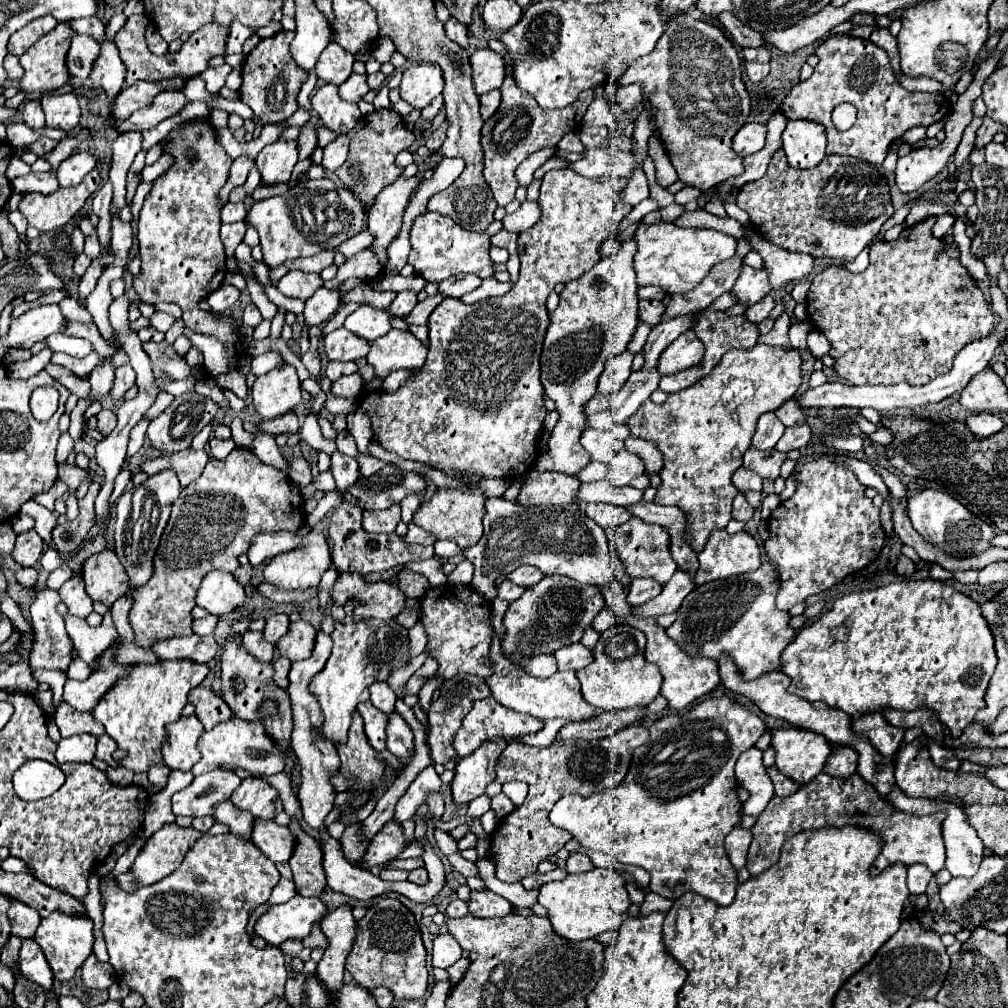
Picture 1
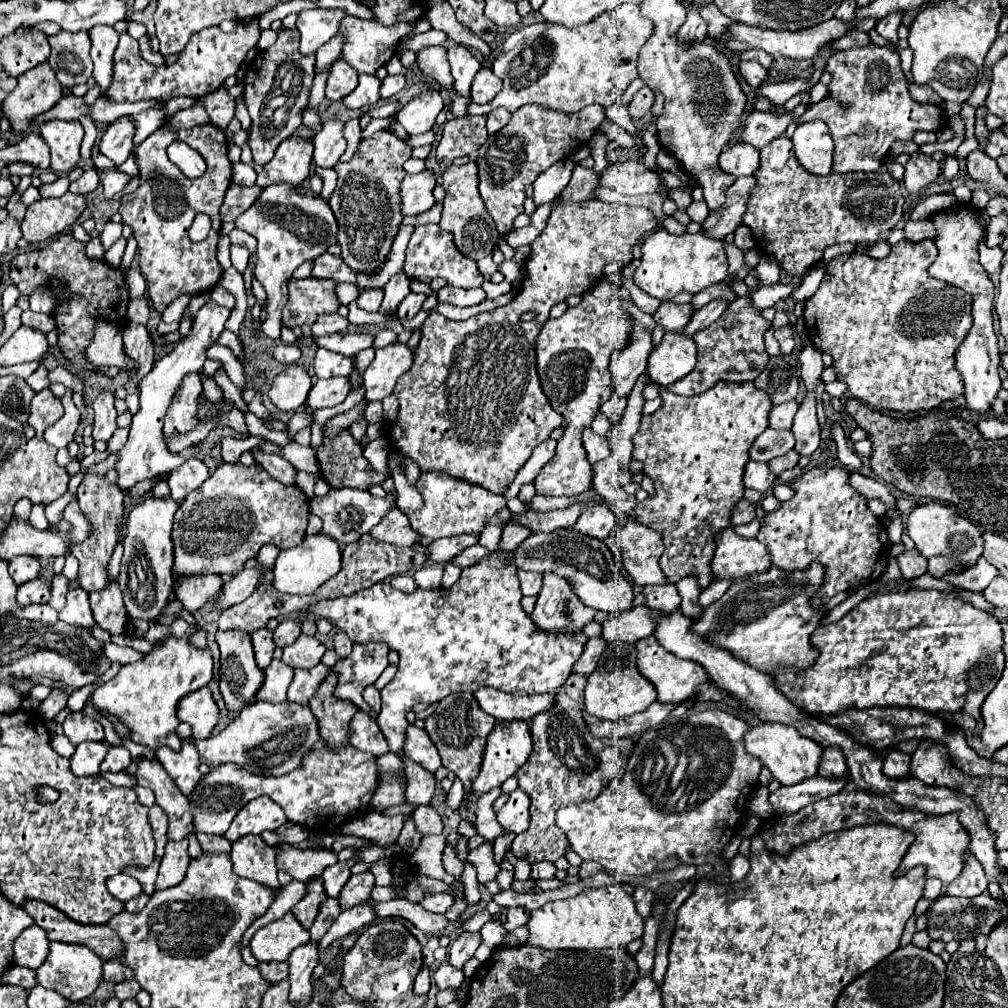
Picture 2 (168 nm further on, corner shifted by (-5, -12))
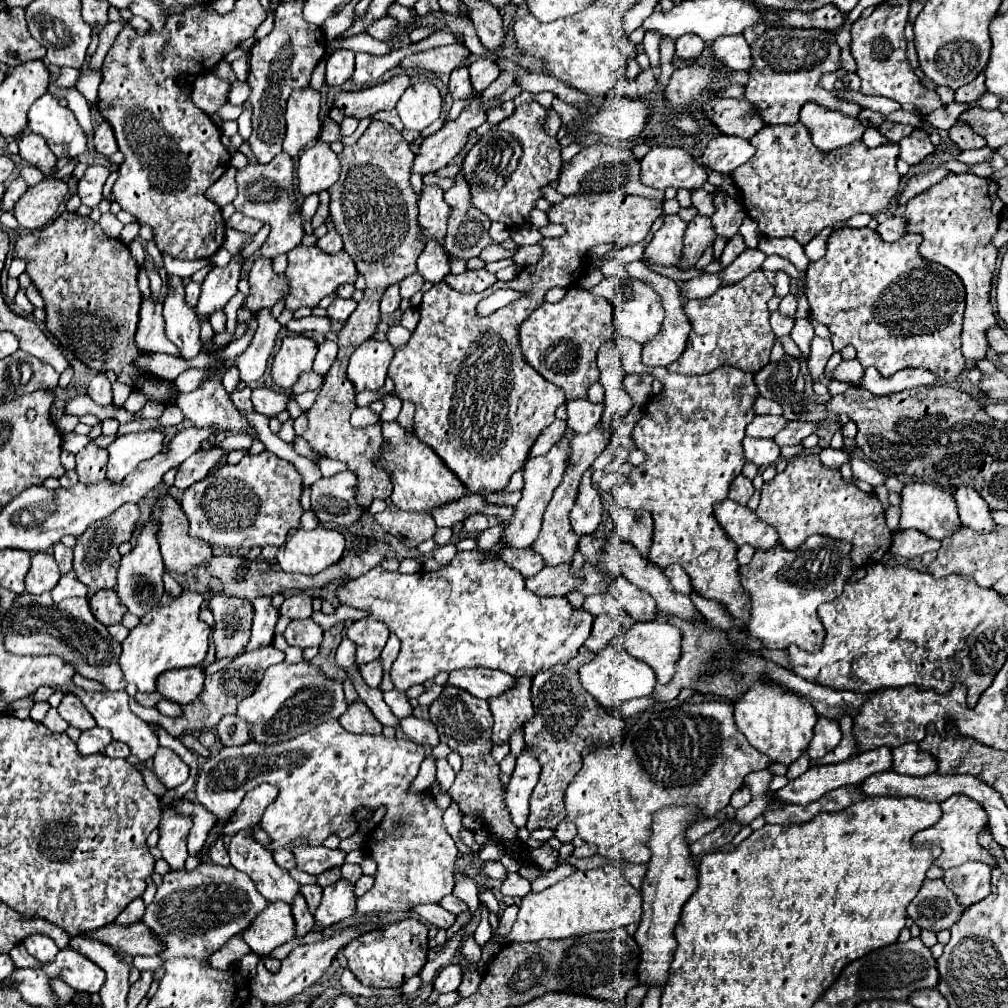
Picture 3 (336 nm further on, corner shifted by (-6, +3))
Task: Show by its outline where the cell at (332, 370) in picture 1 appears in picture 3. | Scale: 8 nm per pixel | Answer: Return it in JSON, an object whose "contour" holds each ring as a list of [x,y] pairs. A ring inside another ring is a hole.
{"contour":[[[308,371],[308,373],[304,373],[296,381],[296,385],[292,387],[292,391],[294,391],[294,395],[304,393],[304,391],[314,391],[314,389],[320,389],[322,387],[322,381],[324,381],[324,375],[316,373],[316,371]]]}

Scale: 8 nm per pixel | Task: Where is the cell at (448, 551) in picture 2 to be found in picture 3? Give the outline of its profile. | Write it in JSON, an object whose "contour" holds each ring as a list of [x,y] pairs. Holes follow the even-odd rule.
{"contour":[[[470,515],[468,519],[464,519],[464,523],[462,523],[462,531],[466,533],[466,535],[474,535],[474,533],[480,533],[480,531],[484,531],[484,529],[488,529],[488,527],[494,527],[494,525],[498,525],[498,523],[502,523],[500,519],[496,519],[496,517],[490,517],[490,515]]]}

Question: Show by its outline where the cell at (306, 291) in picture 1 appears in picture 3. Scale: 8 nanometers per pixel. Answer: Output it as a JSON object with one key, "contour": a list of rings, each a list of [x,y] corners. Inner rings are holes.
{"contour":[[[316,245],[314,247],[296,247],[288,253],[288,269],[286,277],[290,283],[290,295],[286,297],[286,309],[296,311],[302,307],[316,307],[326,295],[332,295],[340,285],[344,283],[354,283],[358,277],[356,265],[352,257],[348,257],[346,251],[340,251],[336,255],[322,253]]]}

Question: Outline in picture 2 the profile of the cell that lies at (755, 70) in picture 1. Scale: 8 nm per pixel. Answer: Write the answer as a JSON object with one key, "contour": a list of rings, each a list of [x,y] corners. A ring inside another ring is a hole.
{"contour":[[[739,62],[739,74],[745,78],[745,82],[753,88],[761,86],[767,80],[767,68],[763,68],[757,62]]]}

